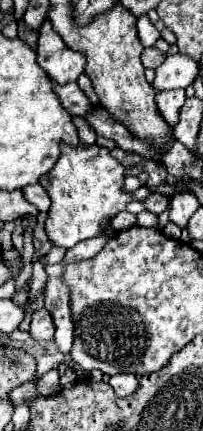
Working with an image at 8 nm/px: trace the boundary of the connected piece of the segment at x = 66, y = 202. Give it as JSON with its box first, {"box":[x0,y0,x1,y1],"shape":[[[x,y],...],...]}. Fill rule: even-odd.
{"box":[40,145,150,249],"shape":[[[62,145],[62,155],[56,161],[54,169],[40,179],[48,191],[52,205],[46,219],[46,235],[56,247],[70,249],[80,241],[98,237],[110,223],[114,215],[126,211],[130,201],[144,201],[150,195],[148,187],[136,191],[124,189],[124,167],[110,155],[106,147],[70,147]]]}

